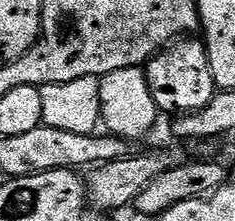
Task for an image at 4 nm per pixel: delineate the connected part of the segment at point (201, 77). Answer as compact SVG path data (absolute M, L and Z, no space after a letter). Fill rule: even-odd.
M180 38L163 49L157 56L152 56L145 65L147 85L156 109L174 114L196 112L215 97L216 87L213 74L209 70L207 49L202 39Z

